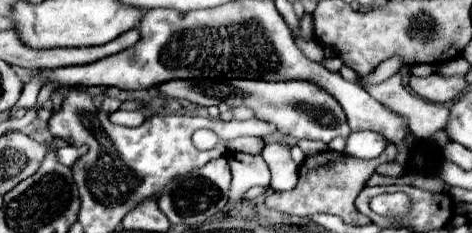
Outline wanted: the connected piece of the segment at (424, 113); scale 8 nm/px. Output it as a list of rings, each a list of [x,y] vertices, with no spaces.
[[[400,73],[384,83],[368,87],[368,93],[374,95],[390,111],[404,115],[410,121],[412,135],[416,135],[422,141],[426,141],[436,131],[444,129],[450,119],[450,109],[446,109],[444,105],[428,103],[418,95],[406,91]]]

